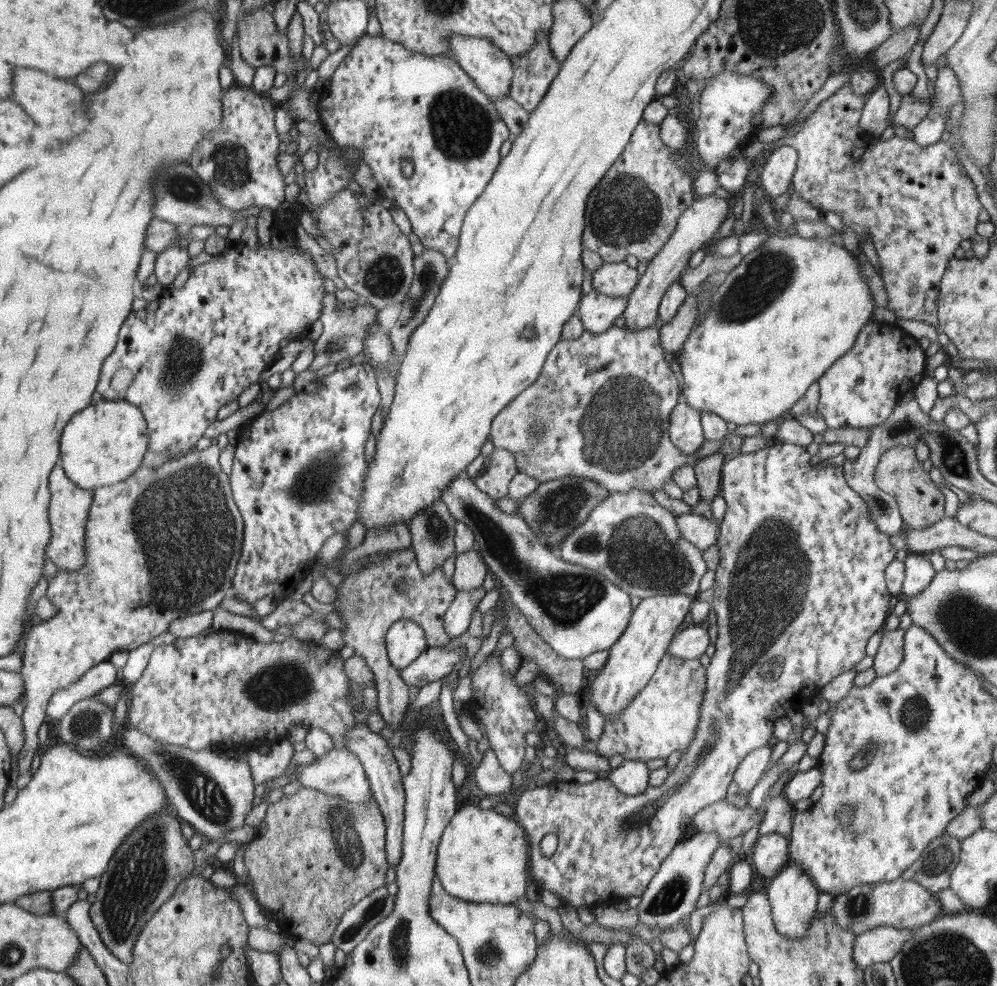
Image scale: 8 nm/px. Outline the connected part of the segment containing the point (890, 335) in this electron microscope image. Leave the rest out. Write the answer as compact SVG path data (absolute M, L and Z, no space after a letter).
M871 320L856 337L854 346L817 380L820 413L829 428L868 428L882 424L898 401L926 376L927 356L919 340L896 322Z

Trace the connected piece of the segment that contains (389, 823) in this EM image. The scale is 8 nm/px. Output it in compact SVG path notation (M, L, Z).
M366 723L354 724L345 732L346 748L358 757L365 768L366 776L374 799L378 801L386 823L386 852L390 864L398 864L402 858L403 820L405 817L405 790L398 763L392 749L379 733L373 733Z

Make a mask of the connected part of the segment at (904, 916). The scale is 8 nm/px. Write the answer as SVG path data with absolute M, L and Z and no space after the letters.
M900 877L892 882L861 884L844 894L835 895L831 913L840 928L858 936L874 929L874 926L916 930L919 926L933 922L943 912L936 894L913 880Z

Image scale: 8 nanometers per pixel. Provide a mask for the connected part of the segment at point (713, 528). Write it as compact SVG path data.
M691 513L676 516L676 522L678 522L681 537L695 544L701 551L717 544L719 524L715 520Z

